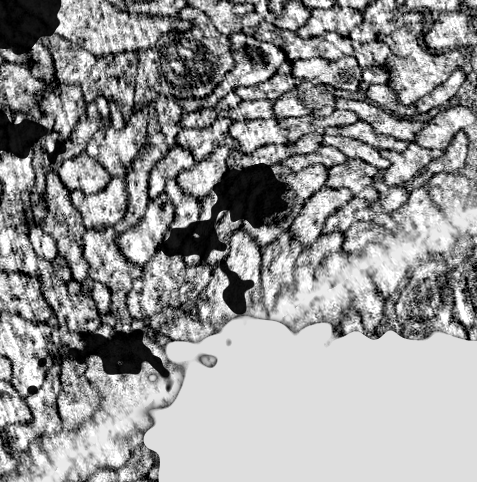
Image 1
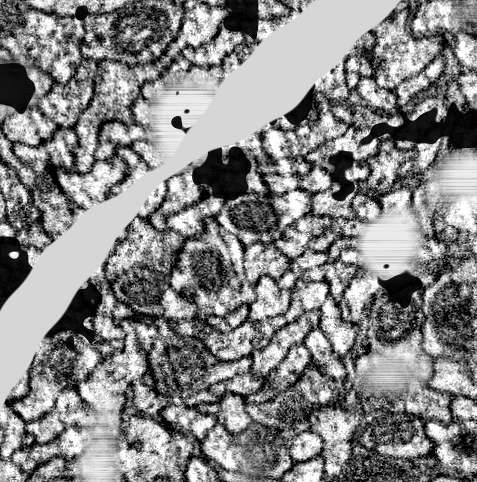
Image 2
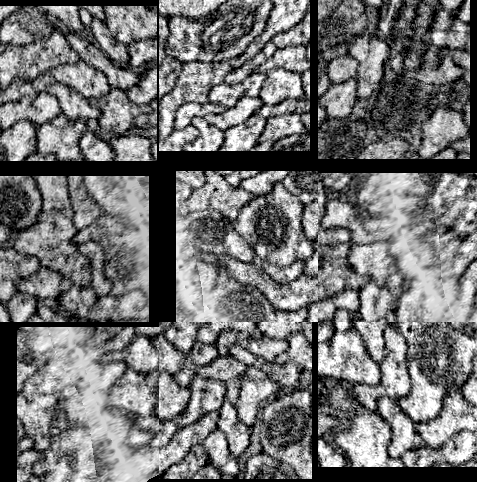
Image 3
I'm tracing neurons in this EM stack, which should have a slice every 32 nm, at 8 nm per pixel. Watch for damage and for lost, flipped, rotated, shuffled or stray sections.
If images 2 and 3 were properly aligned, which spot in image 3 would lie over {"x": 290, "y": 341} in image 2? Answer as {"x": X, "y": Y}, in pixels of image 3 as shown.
{"x": 191, "y": 441}

